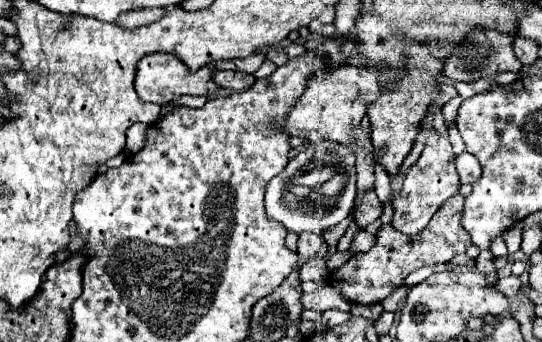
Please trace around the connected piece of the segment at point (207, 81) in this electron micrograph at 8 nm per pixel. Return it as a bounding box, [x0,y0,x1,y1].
[134,52,220,104]

